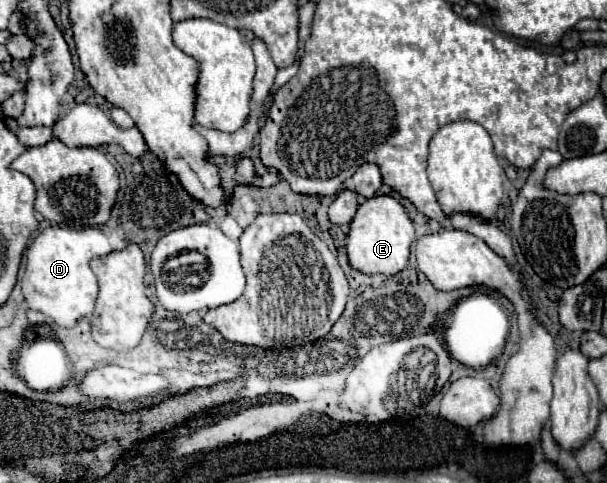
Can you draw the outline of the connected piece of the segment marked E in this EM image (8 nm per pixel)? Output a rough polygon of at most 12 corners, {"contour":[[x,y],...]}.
{"contour":[[391,195],[365,199],[347,233],[365,275],[407,267],[413,221]]}

